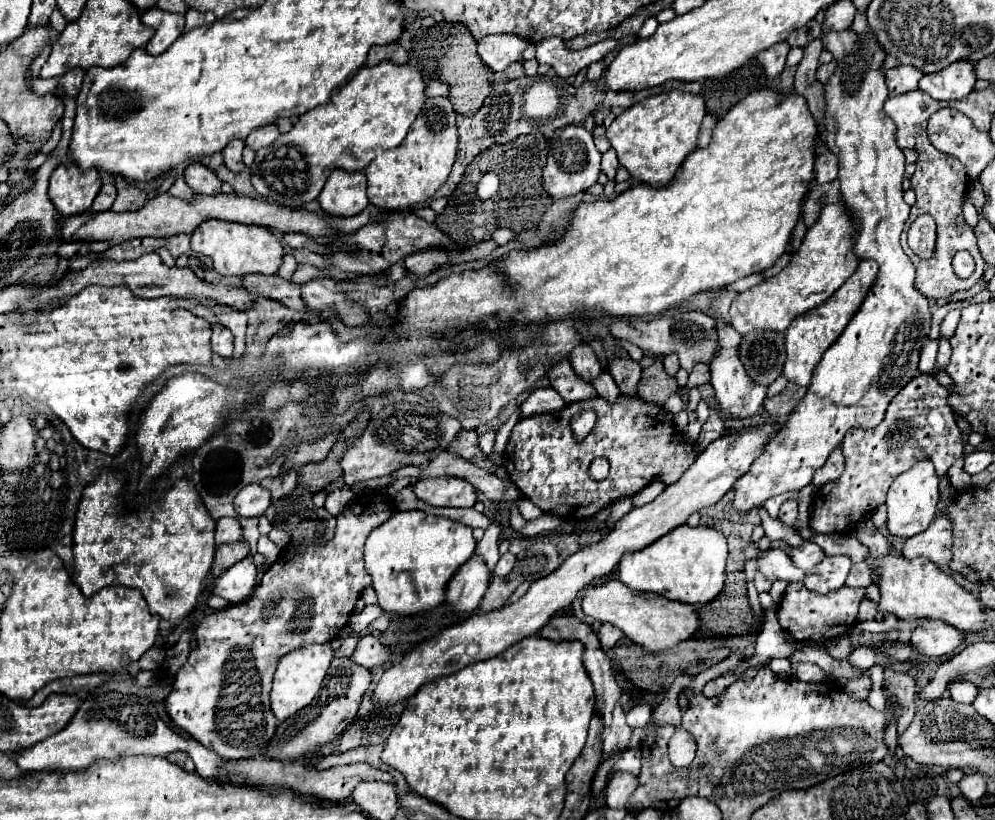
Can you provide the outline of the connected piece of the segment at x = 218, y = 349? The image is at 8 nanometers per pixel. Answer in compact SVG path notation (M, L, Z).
M213 325L211 335L211 351L223 359L229 359L233 355L233 335L223 325Z

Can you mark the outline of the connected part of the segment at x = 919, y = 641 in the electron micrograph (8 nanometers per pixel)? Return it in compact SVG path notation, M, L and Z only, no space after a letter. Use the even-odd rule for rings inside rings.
M923 621L911 637L911 645L929 657L941 657L953 653L965 641L965 633L943 623L943 621Z

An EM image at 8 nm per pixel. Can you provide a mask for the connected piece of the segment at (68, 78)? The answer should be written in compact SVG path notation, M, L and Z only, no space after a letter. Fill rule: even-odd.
M71 69L63 77L59 77L59 85L61 85L61 89L65 91L67 97L75 99L79 95L79 89L81 89L81 83L83 83L83 75L85 75L83 69Z

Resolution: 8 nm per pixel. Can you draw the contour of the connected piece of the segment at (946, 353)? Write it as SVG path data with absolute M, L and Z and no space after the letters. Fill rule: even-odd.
M941 339L941 341L939 341L939 355L937 355L937 367L945 371L945 367L947 367L949 359L951 359L951 345L949 345L949 341Z

